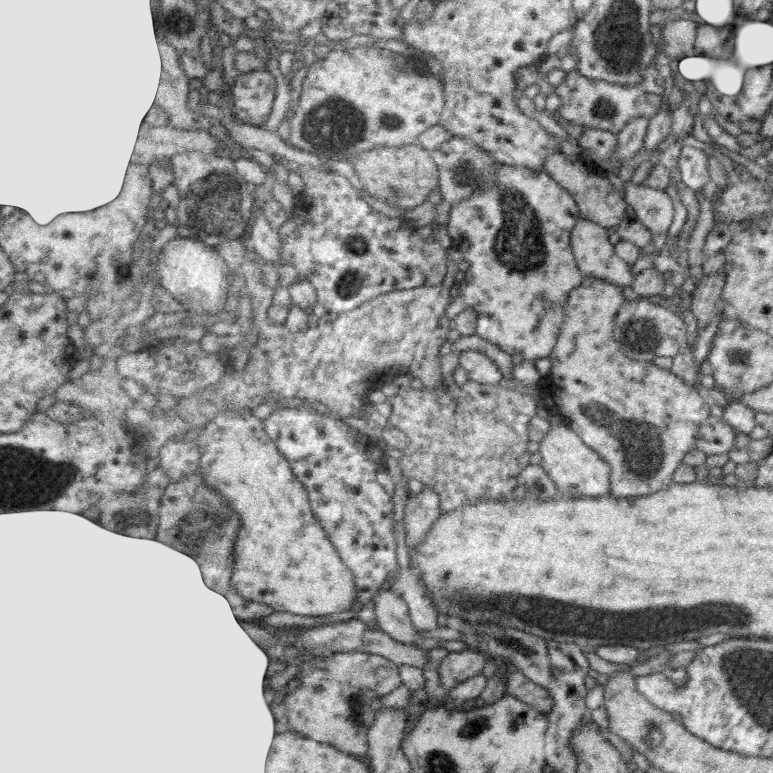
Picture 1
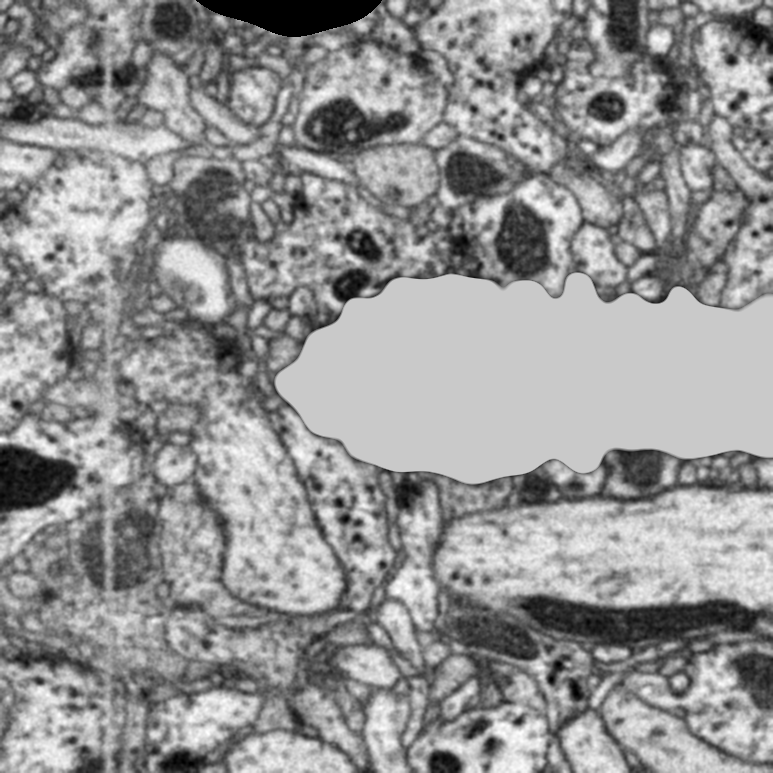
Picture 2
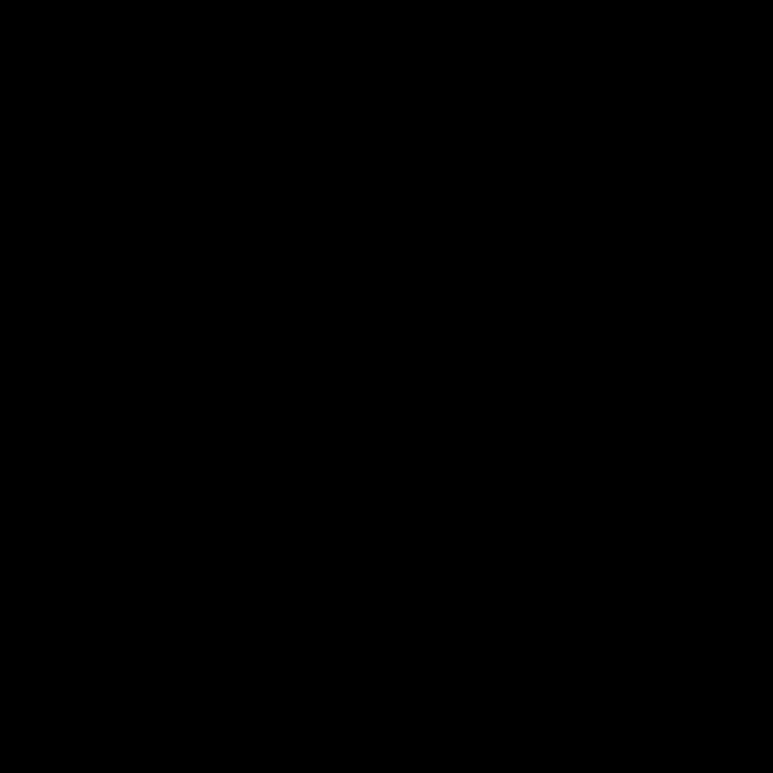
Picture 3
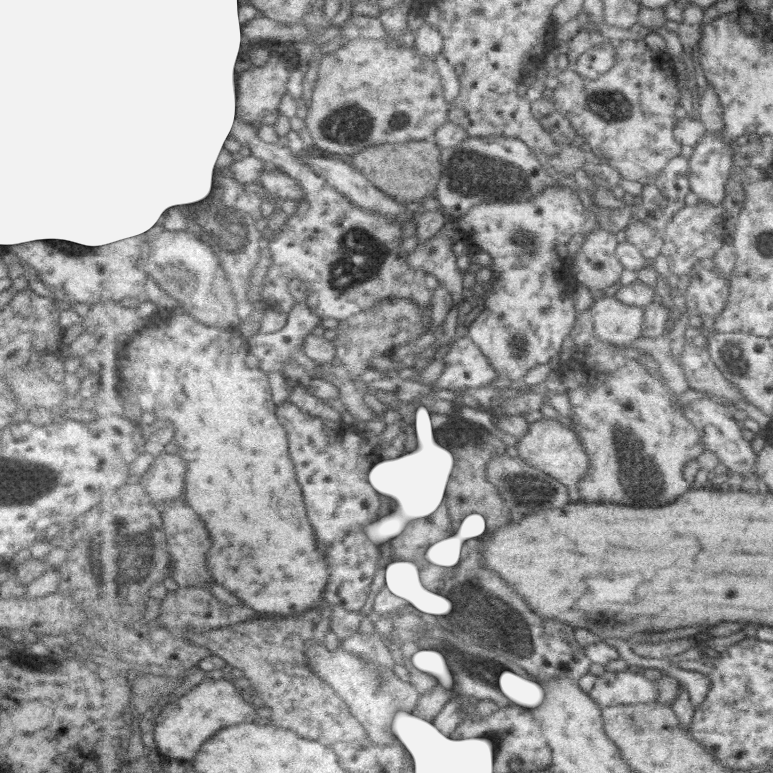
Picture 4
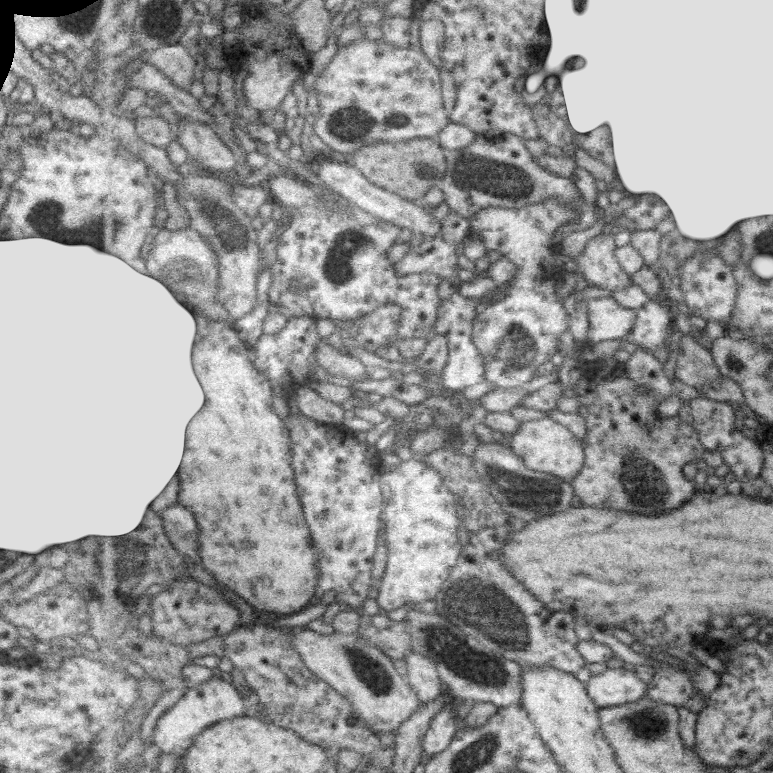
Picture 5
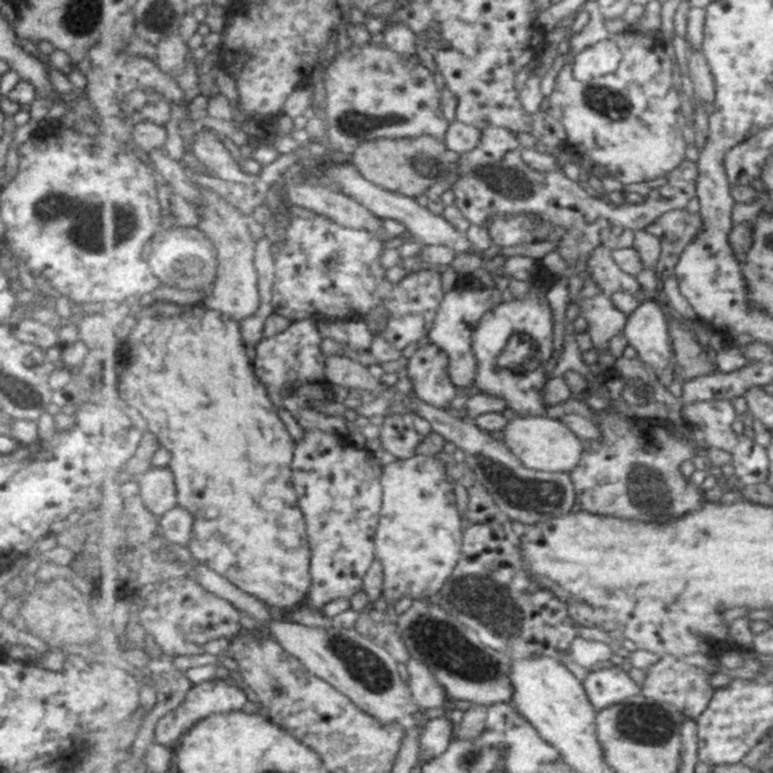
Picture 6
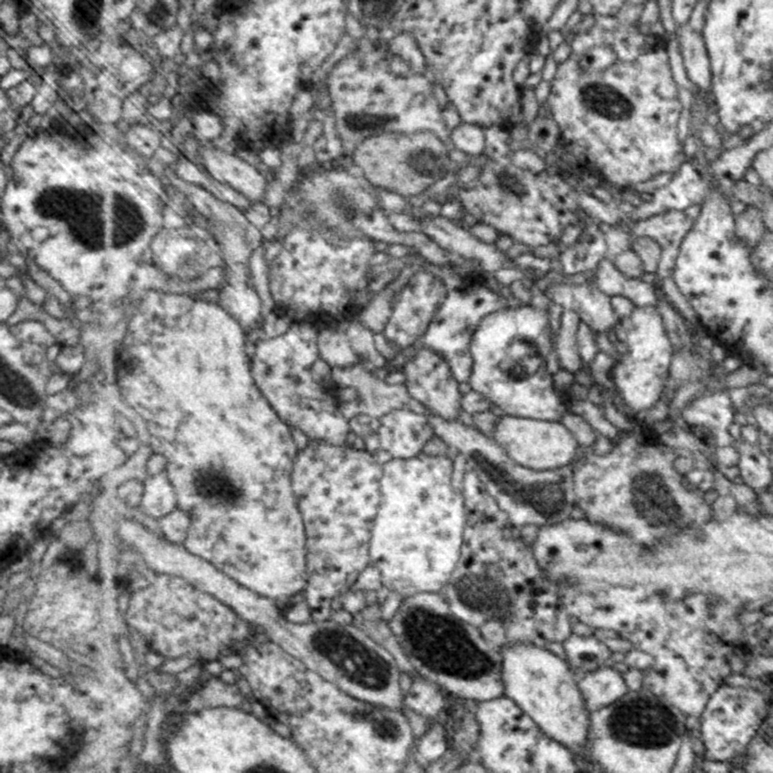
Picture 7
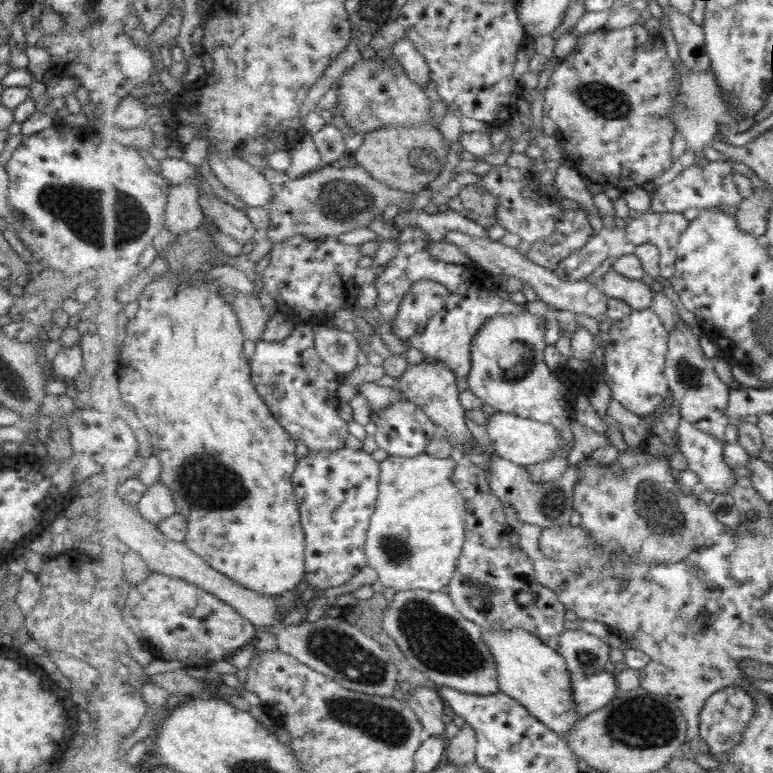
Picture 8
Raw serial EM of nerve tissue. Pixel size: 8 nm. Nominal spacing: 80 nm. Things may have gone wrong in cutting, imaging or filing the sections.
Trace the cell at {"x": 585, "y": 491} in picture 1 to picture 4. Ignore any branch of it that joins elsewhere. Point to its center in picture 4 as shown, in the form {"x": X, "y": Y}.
{"x": 551, "y": 448}

